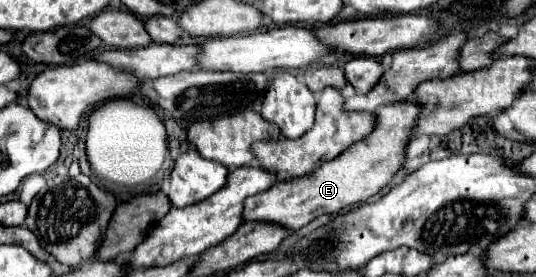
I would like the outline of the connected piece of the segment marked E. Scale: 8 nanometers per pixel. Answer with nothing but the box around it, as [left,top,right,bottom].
[243,102,419,230]

